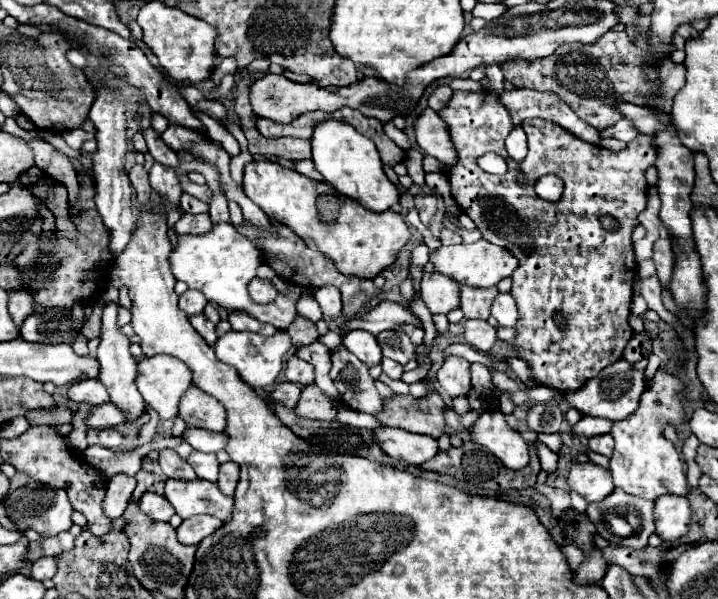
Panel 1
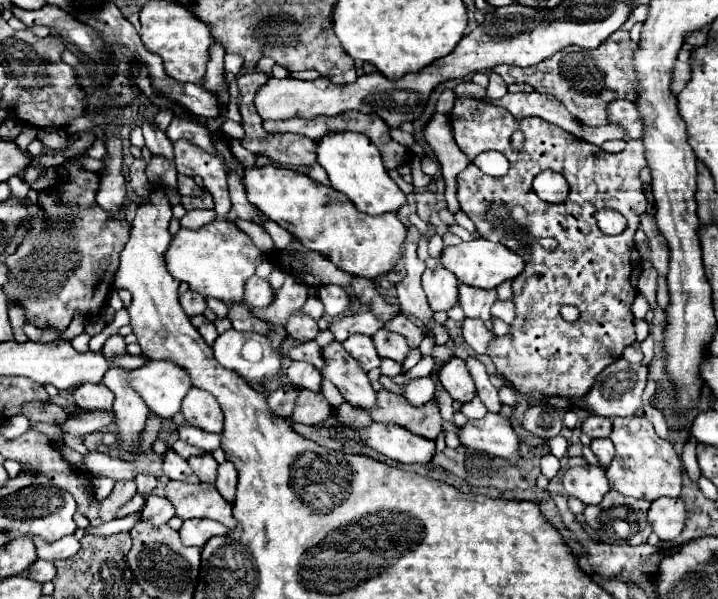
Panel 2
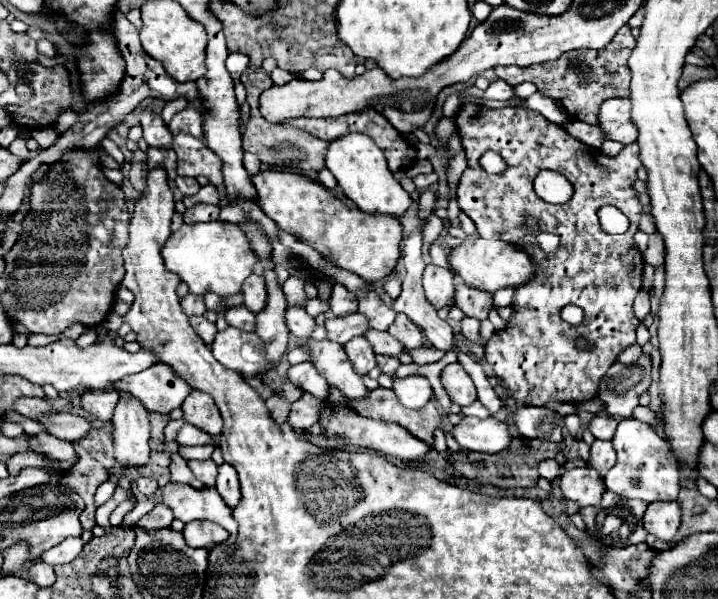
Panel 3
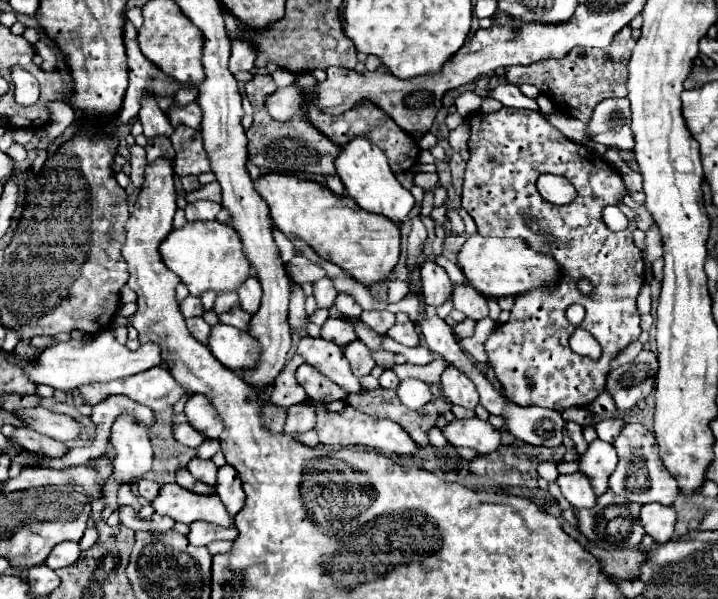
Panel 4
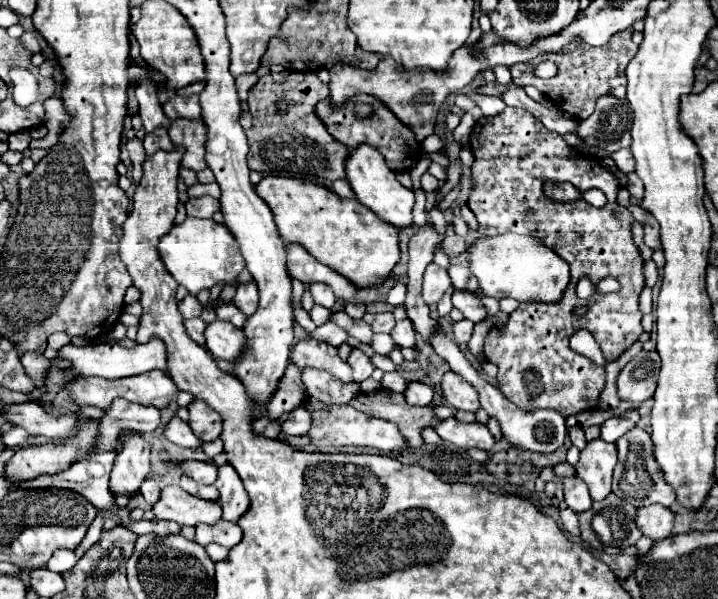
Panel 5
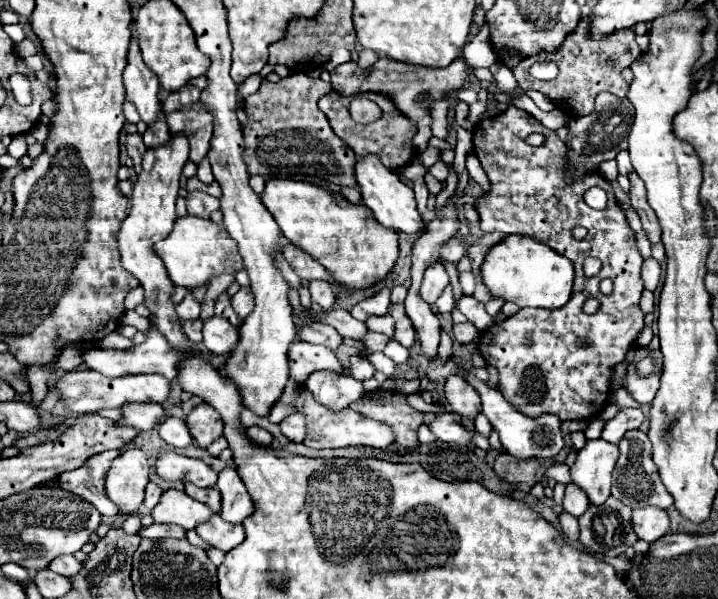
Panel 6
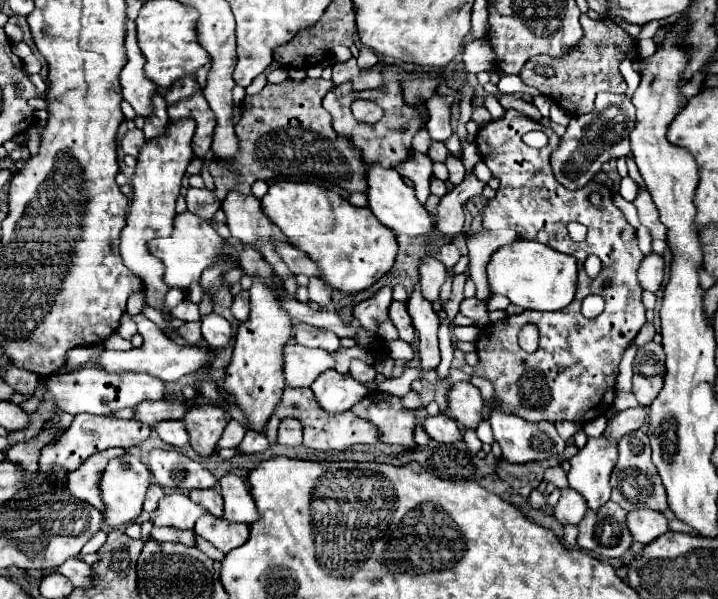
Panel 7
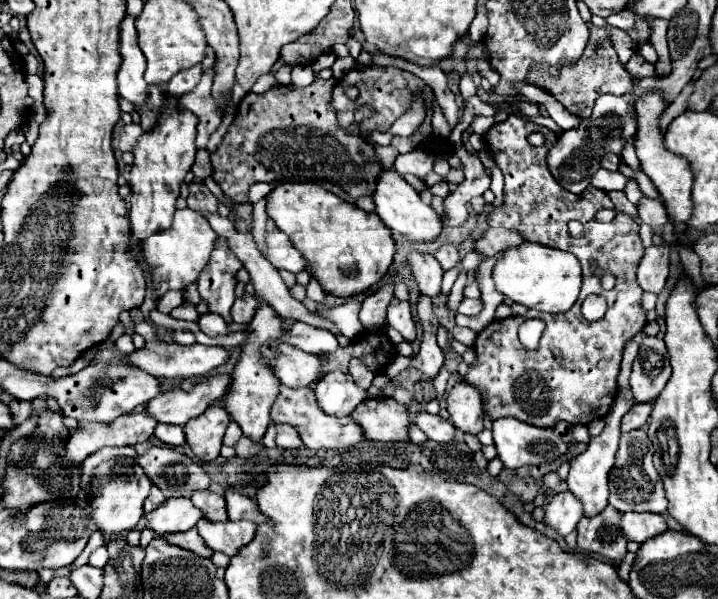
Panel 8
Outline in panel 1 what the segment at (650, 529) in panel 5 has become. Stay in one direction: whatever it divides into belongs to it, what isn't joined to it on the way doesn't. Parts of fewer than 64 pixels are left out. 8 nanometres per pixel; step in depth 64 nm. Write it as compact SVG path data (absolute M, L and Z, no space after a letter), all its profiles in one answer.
M660 496L654 506L654 522L656 522L656 534L664 542L676 542L682 538L692 520L692 510L686 500L686 496Z

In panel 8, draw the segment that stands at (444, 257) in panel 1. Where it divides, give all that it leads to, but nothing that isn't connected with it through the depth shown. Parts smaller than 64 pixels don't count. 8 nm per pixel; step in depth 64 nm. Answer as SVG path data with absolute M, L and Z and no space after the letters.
M522 242L516 248L504 250L502 258L492 270L496 290L510 300L540 312L566 312L578 298L582 284L582 268L574 254L548 248L534 242Z

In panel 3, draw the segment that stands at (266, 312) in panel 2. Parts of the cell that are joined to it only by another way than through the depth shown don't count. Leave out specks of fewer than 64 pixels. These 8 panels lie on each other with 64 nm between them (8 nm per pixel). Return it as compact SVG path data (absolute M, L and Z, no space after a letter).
M290 276L284 282L284 298L288 306L304 306L308 296L304 292L304 280L298 276Z

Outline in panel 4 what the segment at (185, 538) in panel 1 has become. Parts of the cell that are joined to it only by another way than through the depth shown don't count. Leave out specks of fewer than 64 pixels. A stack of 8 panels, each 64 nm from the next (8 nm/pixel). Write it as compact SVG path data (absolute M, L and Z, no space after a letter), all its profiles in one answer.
M196 522L190 524L190 532L188 532L188 540L192 546L206 546L214 540L234 540L238 536L236 528L220 528L216 524L208 524L208 522Z

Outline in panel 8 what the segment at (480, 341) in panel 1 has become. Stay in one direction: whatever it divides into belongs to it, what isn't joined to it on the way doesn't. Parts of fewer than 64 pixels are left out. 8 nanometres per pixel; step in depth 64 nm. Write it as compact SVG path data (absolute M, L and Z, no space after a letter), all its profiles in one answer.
M454 326L454 330L452 330L452 338L454 338L454 340L458 340L458 342L462 342L462 344L472 346L472 344L474 344L474 340L476 340L476 332L472 332L470 328Z

